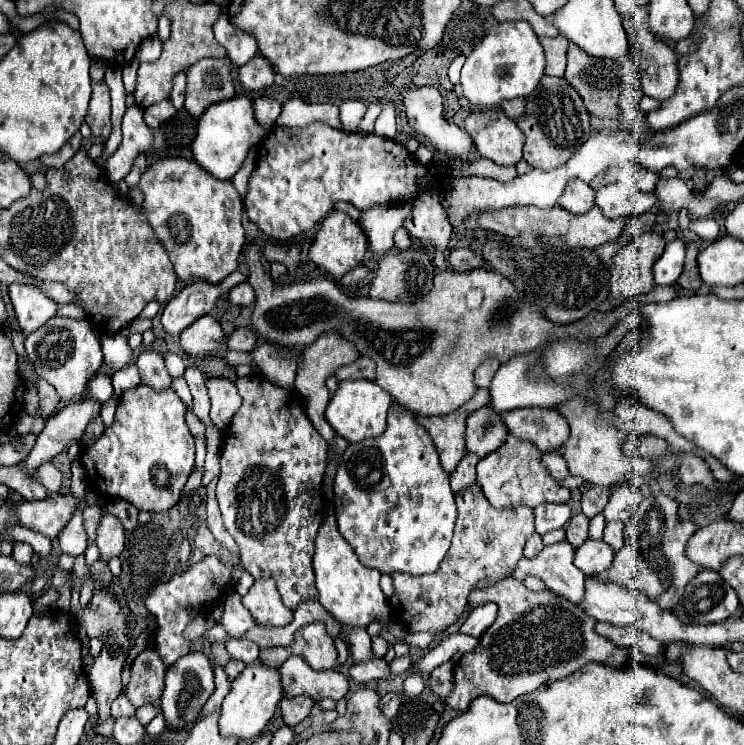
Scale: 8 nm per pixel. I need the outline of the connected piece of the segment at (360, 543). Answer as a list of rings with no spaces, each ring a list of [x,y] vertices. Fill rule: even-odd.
[[[392,403],[388,411],[386,431],[374,439],[350,443],[342,455],[334,479],[338,531],[352,545],[360,563],[378,569],[380,573],[432,573],[438,569],[452,541],[456,503],[454,493],[450,489],[450,479],[440,465],[438,451],[428,431],[416,421],[416,417],[418,415],[406,409],[404,405]]]

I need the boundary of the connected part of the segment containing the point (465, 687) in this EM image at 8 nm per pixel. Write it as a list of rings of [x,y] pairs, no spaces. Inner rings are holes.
[[[514,577],[484,591],[470,591],[468,601],[494,601],[498,615],[490,629],[482,633],[476,649],[462,655],[454,667],[454,691],[446,703],[456,711],[466,711],[472,699],[480,695],[490,695],[502,703],[514,701],[518,695],[532,693],[546,683],[566,677],[590,661],[622,667],[632,651],[636,651],[616,647],[612,641],[596,635],[596,619],[586,615],[578,605],[546,589],[534,593]]]

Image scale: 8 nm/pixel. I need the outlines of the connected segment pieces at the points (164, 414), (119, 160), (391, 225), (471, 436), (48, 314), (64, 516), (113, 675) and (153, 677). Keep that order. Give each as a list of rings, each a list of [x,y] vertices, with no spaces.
[[[138,385],[120,395],[114,423],[82,453],[82,465],[86,475],[92,475],[92,489],[102,497],[120,497],[136,505],[140,511],[168,511],[182,495],[182,487],[194,467],[194,439],[186,425],[186,405],[174,391],[152,391]]]
[[[128,107],[122,120],[122,143],[107,160],[108,179],[112,183],[122,181],[132,168],[136,157],[152,147],[154,137],[144,123],[140,107]]]
[[[412,203],[384,205],[384,207],[372,207],[360,215],[358,225],[362,227],[362,217],[364,217],[362,231],[372,251],[386,253],[394,245],[392,235],[398,227],[404,225],[404,219],[410,213],[410,209],[412,209]]]
[[[486,405],[484,409],[478,409],[468,417],[466,447],[470,453],[484,457],[496,451],[506,437],[508,437],[508,429],[504,427],[504,421],[490,405]]]
[[[12,283],[10,299],[16,311],[20,329],[28,335],[52,319],[58,311],[58,303],[52,301],[40,287],[26,283]]]
[[[52,495],[42,501],[18,501],[16,503],[16,517],[22,527],[32,531],[40,531],[50,539],[58,537],[60,529],[72,519],[76,511],[76,497],[70,495]]]
[[[102,587],[98,589],[90,603],[84,607],[82,617],[80,617],[80,625],[86,629],[88,637],[96,637],[100,635],[104,639],[104,649],[102,653],[96,657],[96,663],[92,665],[92,669],[88,671],[90,677],[90,685],[96,689],[96,703],[98,703],[98,721],[106,721],[110,719],[110,703],[122,693],[122,667],[124,661],[128,657],[128,637],[126,637],[126,623],[124,623],[124,615],[120,611],[118,601],[114,599],[114,595]]]
[[[144,649],[132,665],[132,675],[126,685],[126,695],[134,707],[158,703],[162,695],[166,665],[156,649]]]

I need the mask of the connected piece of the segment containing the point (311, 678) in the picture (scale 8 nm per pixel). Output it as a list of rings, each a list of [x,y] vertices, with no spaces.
[[[304,657],[286,659],[280,671],[282,671],[284,689],[286,689],[284,697],[308,695],[312,699],[332,697],[334,701],[338,701],[350,689],[348,679],[340,671],[334,671],[334,669],[316,671],[304,661]]]

